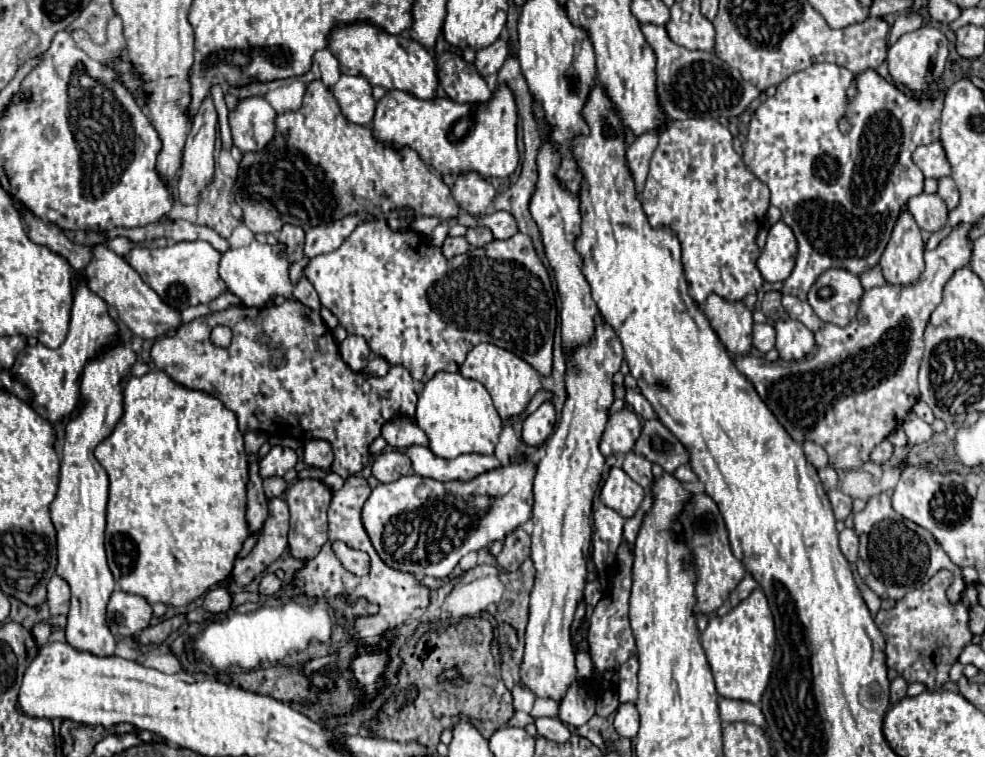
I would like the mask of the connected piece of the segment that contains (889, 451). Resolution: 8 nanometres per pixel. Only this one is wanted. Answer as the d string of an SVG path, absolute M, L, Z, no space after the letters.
M883 440L881 444L877 444L877 446L873 448L873 452L871 452L871 462L875 462L875 464L885 464L887 460L891 460L891 456L893 456L893 446L891 446L889 440Z

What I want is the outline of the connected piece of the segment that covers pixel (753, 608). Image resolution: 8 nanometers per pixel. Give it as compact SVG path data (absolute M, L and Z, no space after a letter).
M753 590L729 614L711 616L701 634L701 644L713 670L719 696L757 704L769 684L775 654L775 624L763 590Z

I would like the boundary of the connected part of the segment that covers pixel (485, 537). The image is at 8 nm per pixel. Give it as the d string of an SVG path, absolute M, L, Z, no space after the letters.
M525 460L525 464L511 462L509 466L491 470L489 474L481 474L469 482L439 482L419 474L401 476L397 482L379 484L371 492L369 500L363 506L363 526L379 558L389 568L409 572L415 578L445 578L453 572L453 568L467 552L477 552L481 548L487 548L495 540L503 540L511 530L529 520L533 506L533 476L535 464L531 464L529 460Z

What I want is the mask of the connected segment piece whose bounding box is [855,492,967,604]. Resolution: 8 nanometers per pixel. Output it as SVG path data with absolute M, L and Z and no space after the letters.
M877 494L869 498L867 506L855 514L855 532L861 540L857 570L863 582L879 596L889 600L901 600L909 590L921 588L921 584L929 582L933 574L941 568L947 568L955 574L955 582L951 586L951 602L957 604L965 590L965 580L961 576L961 568L949 560L949 556L941 550L939 542L921 526L901 518L891 506L889 494Z

